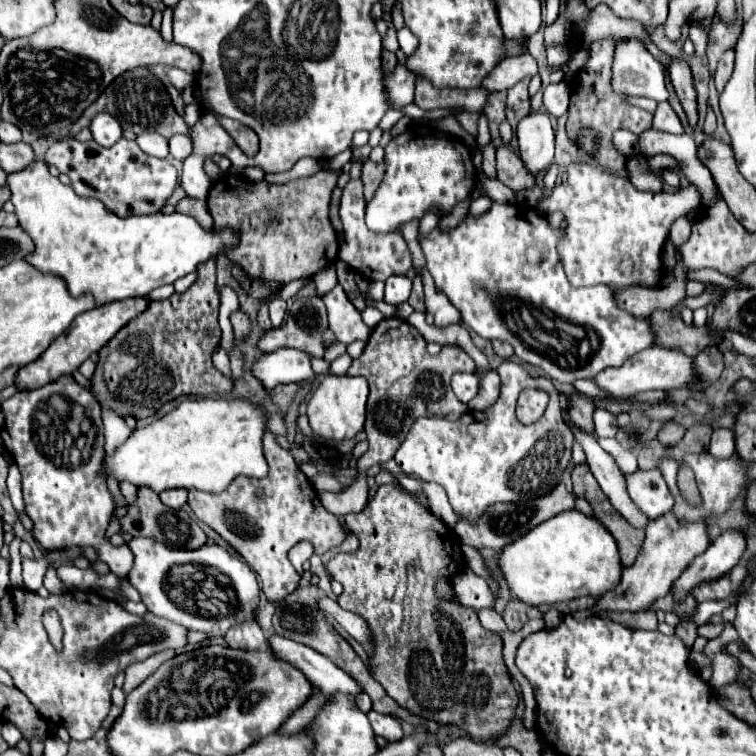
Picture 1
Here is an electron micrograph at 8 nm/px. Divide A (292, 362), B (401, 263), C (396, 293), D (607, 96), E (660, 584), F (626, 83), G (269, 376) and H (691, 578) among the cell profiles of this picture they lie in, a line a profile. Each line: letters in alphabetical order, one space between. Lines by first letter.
A G
B
C
D
E
F
H

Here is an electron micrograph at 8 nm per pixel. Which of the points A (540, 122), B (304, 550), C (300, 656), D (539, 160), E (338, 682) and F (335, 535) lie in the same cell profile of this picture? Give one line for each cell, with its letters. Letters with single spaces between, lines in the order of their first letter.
A D
B
C E
F

